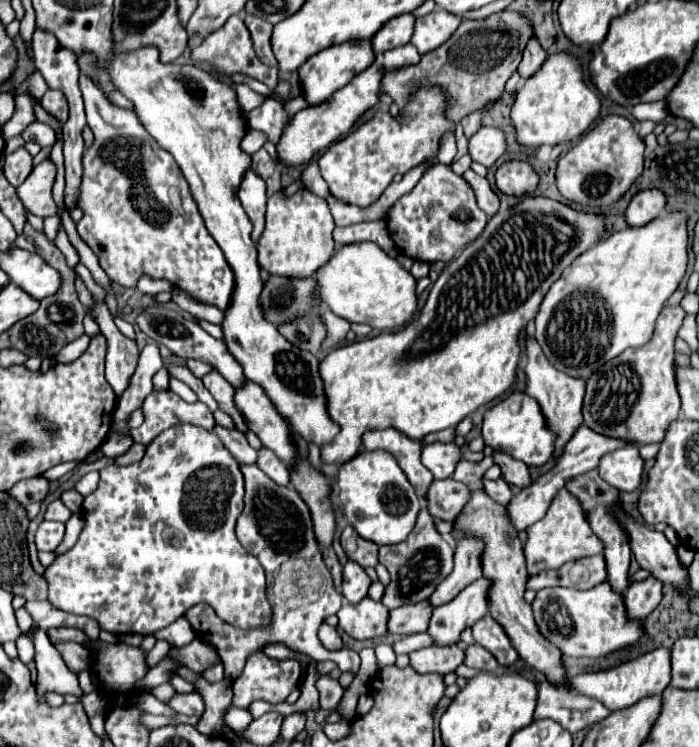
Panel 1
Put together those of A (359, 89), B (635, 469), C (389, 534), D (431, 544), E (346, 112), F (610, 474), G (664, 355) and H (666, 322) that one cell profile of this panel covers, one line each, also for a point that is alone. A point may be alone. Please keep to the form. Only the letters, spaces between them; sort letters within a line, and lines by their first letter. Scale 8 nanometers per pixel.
A E
B F
C
D
G H

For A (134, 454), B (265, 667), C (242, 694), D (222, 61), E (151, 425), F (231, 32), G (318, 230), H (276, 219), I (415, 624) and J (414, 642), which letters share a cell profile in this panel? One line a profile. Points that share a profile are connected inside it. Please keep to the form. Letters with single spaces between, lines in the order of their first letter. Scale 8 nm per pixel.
A
B C
D F
E
G H
I
J

